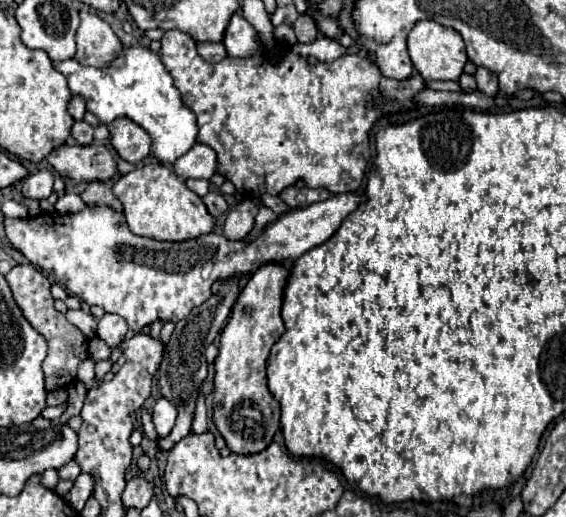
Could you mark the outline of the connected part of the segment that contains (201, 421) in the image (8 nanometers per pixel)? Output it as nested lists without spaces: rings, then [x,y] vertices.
[[[199,396],[197,410],[195,410],[195,422],[191,426],[193,432],[205,432],[207,430],[207,412],[205,412],[205,398]]]

